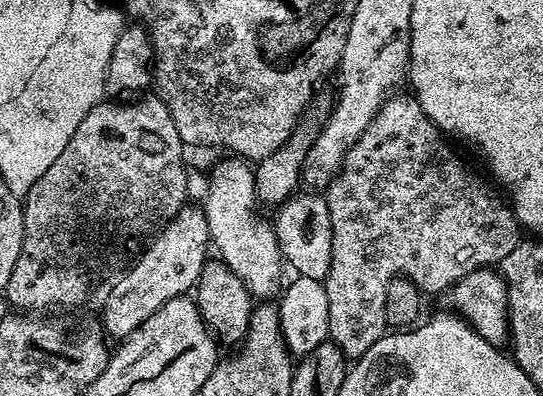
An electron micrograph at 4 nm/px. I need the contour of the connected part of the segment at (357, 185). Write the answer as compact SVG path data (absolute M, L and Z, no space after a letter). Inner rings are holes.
M407 93L408 95L398 94L388 97L383 107L377 112L377 116L373 116L369 128L365 128L365 132L361 132L359 139L351 145L349 152L343 157L343 163L338 174L335 175L334 180L325 190L329 216L332 217L333 232L332 262L325 279L327 299L329 300L329 328L327 333L330 341L339 346L341 352L351 360L358 360L362 354L369 352L369 348L373 348L373 344L377 344L377 340L381 340L384 334L388 333L389 327L385 320L385 296L389 284L395 278L400 276L407 278L427 296L439 294L442 290L444 293L469 272L502 263L503 258L509 256L509 252L513 252L513 248L517 248L521 241L521 235L519 235L521 223L510 205L504 199L502 202L495 195L494 188L496 189L496 187L486 177L483 179L477 171L470 170L465 159L459 158L458 152L446 142L448 139L445 137L444 131L435 126L433 120L429 120L429 116L421 108L418 98L410 93Z

